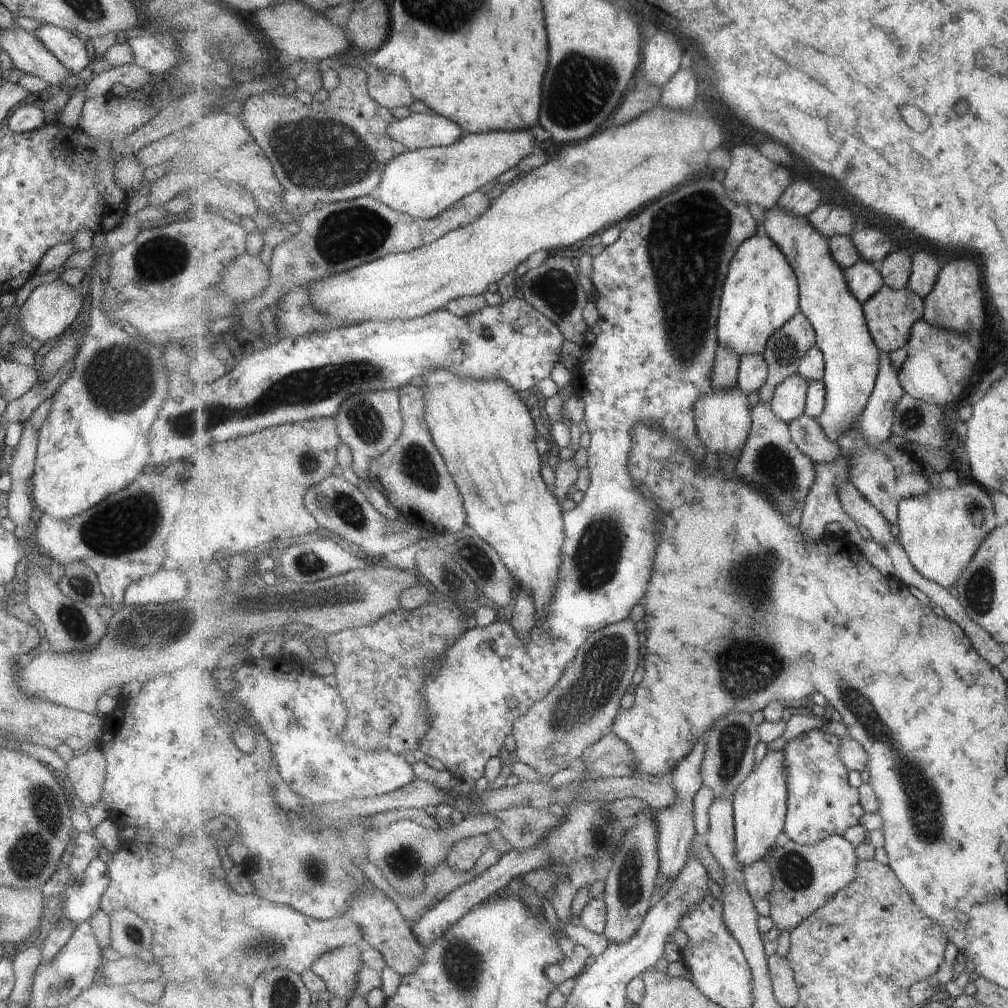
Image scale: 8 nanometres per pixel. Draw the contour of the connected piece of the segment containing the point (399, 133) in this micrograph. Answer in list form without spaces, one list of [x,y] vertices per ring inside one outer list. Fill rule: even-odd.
[[[411,113],[408,117],[395,119],[387,128],[387,136],[401,142],[409,151],[429,149],[432,147],[451,146],[461,139],[462,128],[453,119],[437,113]]]

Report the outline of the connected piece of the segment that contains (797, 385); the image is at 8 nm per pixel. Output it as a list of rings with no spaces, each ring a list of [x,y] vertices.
[[[796,373],[785,378],[785,381],[781,382],[781,385],[775,390],[773,401],[770,403],[771,408],[773,408],[775,416],[779,416],[787,425],[806,414],[809,383],[807,378]]]

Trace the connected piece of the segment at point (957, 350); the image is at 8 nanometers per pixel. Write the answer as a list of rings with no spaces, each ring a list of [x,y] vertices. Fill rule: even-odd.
[[[924,319],[918,321],[913,326],[908,343],[907,360],[899,371],[899,381],[905,393],[936,406],[945,406],[957,400],[969,386],[975,364],[979,362],[979,351],[971,346],[968,337],[961,332],[933,326]]]

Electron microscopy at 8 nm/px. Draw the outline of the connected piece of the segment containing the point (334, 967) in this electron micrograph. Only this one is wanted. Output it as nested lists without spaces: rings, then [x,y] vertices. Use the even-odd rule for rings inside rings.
[[[341,946],[323,954],[313,971],[327,984],[327,990],[335,998],[345,1000],[347,1004],[357,996],[358,971],[362,968],[362,946]]]

